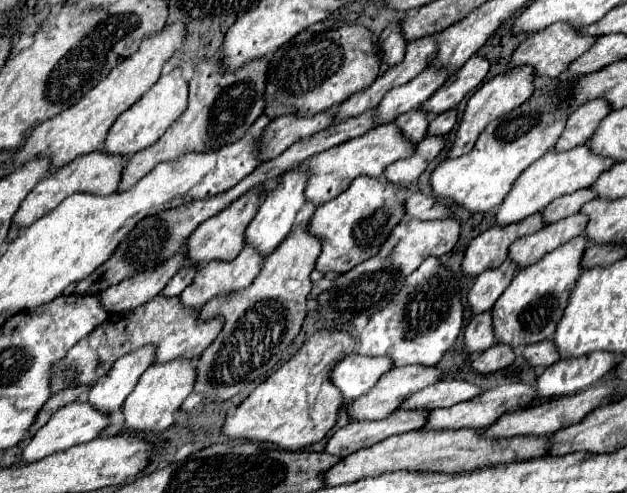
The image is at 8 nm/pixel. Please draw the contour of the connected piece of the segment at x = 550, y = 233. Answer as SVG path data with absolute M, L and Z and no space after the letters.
M578 212L578 214L568 216L556 224L544 226L536 234L522 236L510 246L508 260L514 262L518 268L526 268L532 262L538 262L548 252L562 246L564 242L570 242L572 238L580 236L584 232L586 224L588 224L588 218Z

